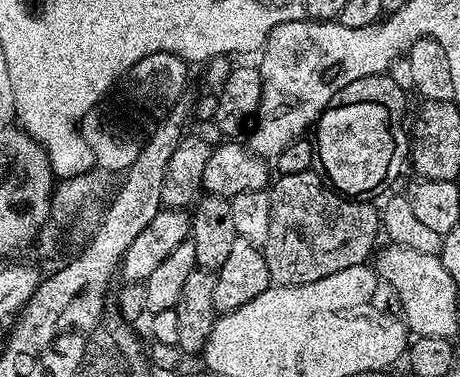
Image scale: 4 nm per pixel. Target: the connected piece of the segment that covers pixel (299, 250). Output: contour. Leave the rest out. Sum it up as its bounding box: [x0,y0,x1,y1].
[262,170,381,287]

